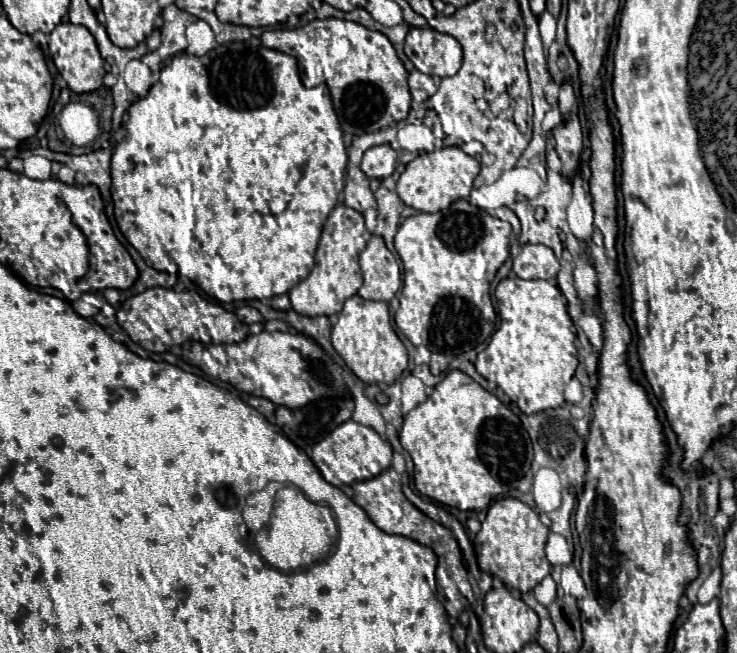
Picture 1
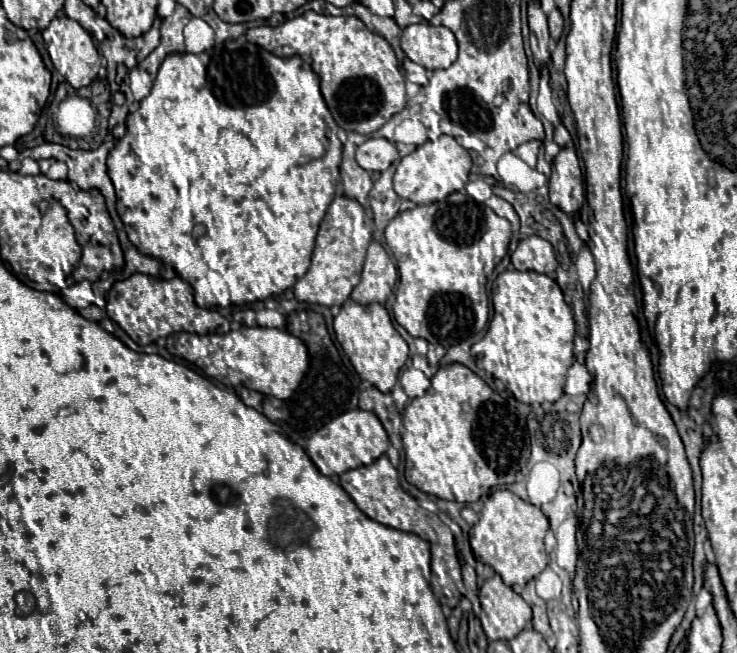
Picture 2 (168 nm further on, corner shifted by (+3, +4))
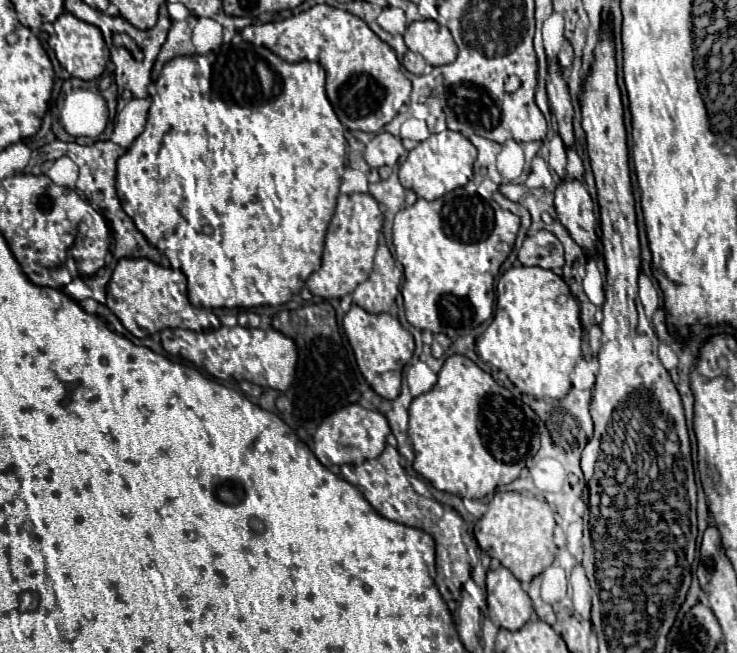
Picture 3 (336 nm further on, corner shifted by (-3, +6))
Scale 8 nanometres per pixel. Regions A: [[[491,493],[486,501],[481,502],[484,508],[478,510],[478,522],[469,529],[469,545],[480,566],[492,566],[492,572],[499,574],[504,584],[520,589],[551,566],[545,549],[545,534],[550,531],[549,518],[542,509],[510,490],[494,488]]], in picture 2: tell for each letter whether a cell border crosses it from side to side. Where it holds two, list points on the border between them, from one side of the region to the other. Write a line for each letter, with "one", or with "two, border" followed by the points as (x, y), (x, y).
A: one

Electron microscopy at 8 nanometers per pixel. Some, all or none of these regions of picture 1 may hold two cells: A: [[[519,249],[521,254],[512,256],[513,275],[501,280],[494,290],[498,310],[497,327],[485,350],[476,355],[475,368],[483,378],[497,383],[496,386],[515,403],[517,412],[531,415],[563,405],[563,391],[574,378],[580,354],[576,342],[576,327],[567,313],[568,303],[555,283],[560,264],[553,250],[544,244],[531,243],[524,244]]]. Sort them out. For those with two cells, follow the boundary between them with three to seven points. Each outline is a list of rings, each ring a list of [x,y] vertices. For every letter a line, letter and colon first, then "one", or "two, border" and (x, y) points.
A: two, border (512, 275), (524, 279), (541, 278), (554, 281)

